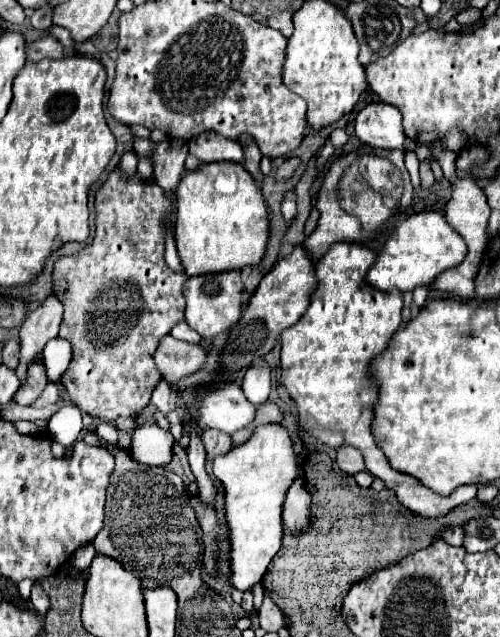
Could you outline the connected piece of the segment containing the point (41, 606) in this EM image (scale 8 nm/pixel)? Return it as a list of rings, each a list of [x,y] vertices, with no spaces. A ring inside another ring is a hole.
[[[33,583],[33,589],[31,589],[31,597],[29,599],[31,599],[31,603],[33,603],[33,607],[35,607],[37,613],[41,613],[41,615],[47,613],[47,609],[49,609],[49,597],[41,589],[39,583]]]

